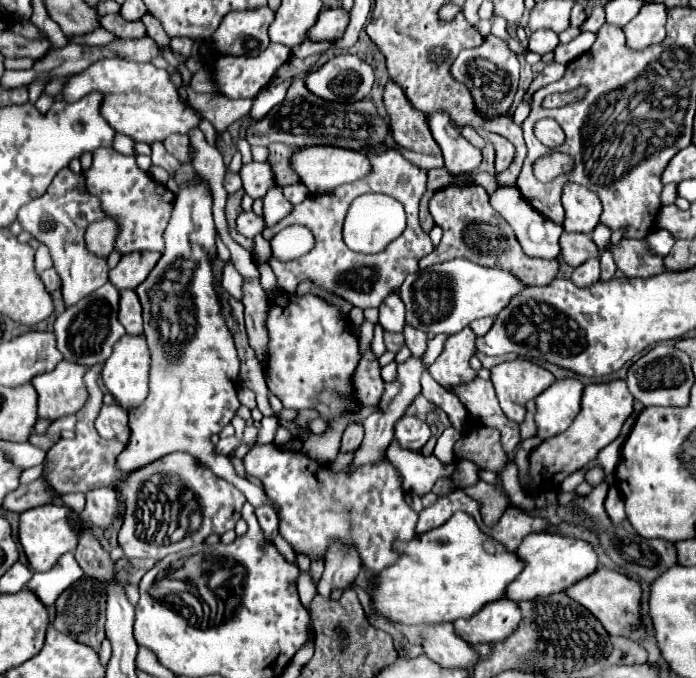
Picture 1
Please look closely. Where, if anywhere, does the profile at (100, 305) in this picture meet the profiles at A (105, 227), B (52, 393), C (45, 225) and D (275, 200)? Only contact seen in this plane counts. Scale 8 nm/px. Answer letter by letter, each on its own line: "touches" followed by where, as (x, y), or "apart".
A: apart
B: touches (74, 362)
C: touches (88, 293)
D: apart

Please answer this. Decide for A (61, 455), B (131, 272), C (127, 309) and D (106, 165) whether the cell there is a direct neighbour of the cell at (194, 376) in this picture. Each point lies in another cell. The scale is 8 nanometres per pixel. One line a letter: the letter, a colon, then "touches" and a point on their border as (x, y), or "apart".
A: touches (115, 463)
B: touches (149, 272)
C: touches (142, 310)
D: touches (167, 223)

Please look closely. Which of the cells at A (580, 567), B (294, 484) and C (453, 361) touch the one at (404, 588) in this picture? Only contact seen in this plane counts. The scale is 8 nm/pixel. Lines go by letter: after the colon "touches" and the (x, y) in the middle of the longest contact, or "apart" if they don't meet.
A: touches (517, 574)
B: touches (396, 554)
C: apart

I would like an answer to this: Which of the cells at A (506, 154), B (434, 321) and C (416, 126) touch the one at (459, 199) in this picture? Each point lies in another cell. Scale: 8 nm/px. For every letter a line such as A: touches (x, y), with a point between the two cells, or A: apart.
A: apart
B: touches (479, 265)
C: apart

